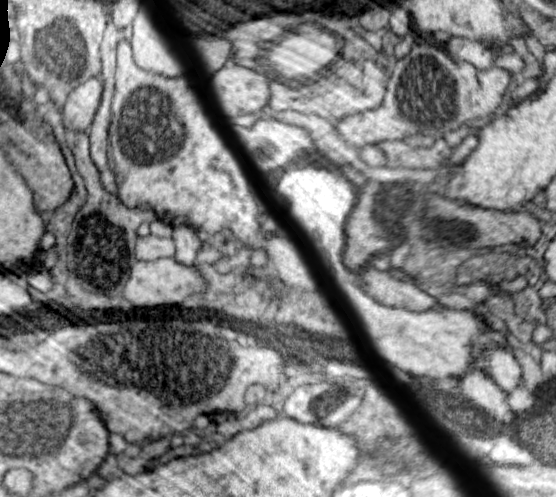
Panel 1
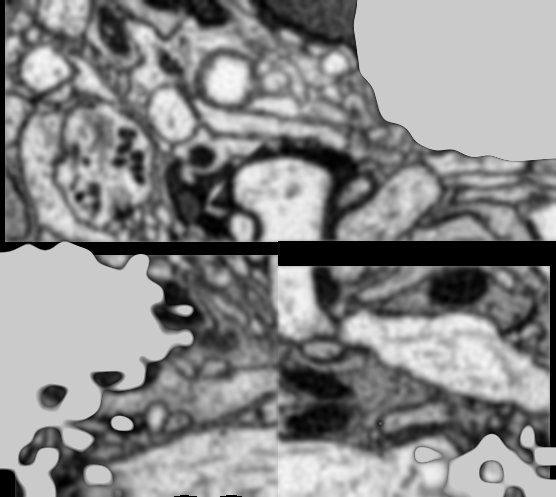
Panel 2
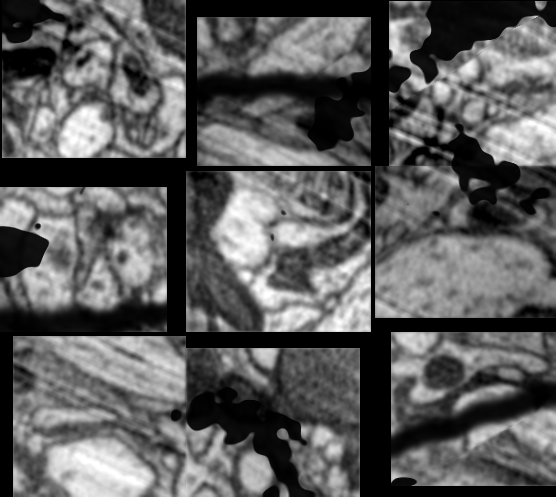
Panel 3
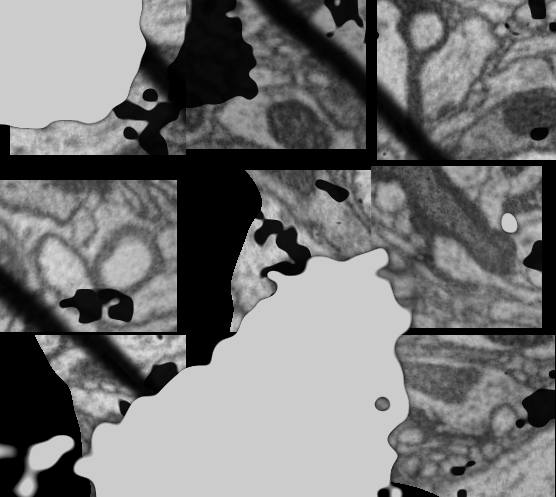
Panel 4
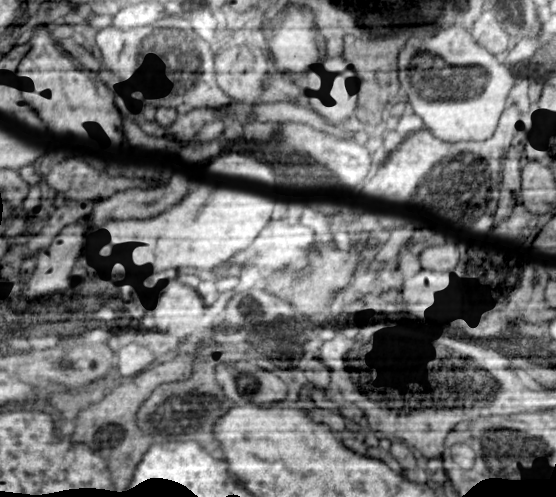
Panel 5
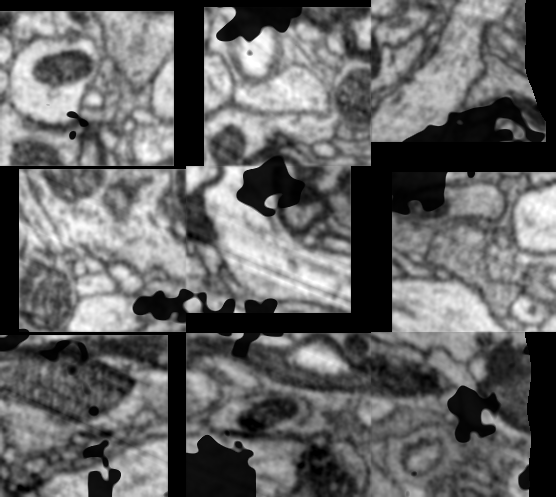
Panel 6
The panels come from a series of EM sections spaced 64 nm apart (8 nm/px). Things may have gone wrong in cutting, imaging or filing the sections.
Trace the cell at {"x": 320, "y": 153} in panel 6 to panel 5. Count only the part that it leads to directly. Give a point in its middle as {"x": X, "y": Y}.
{"x": 208, "y": 133}

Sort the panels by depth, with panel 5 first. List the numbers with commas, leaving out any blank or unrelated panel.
5, 1, 6, 3, 2, 4

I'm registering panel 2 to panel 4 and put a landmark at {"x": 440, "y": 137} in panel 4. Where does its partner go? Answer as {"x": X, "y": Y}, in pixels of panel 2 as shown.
{"x": 349, "y": 311}

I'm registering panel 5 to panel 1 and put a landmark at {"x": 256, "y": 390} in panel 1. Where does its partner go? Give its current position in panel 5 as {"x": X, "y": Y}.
{"x": 314, "y": 377}

